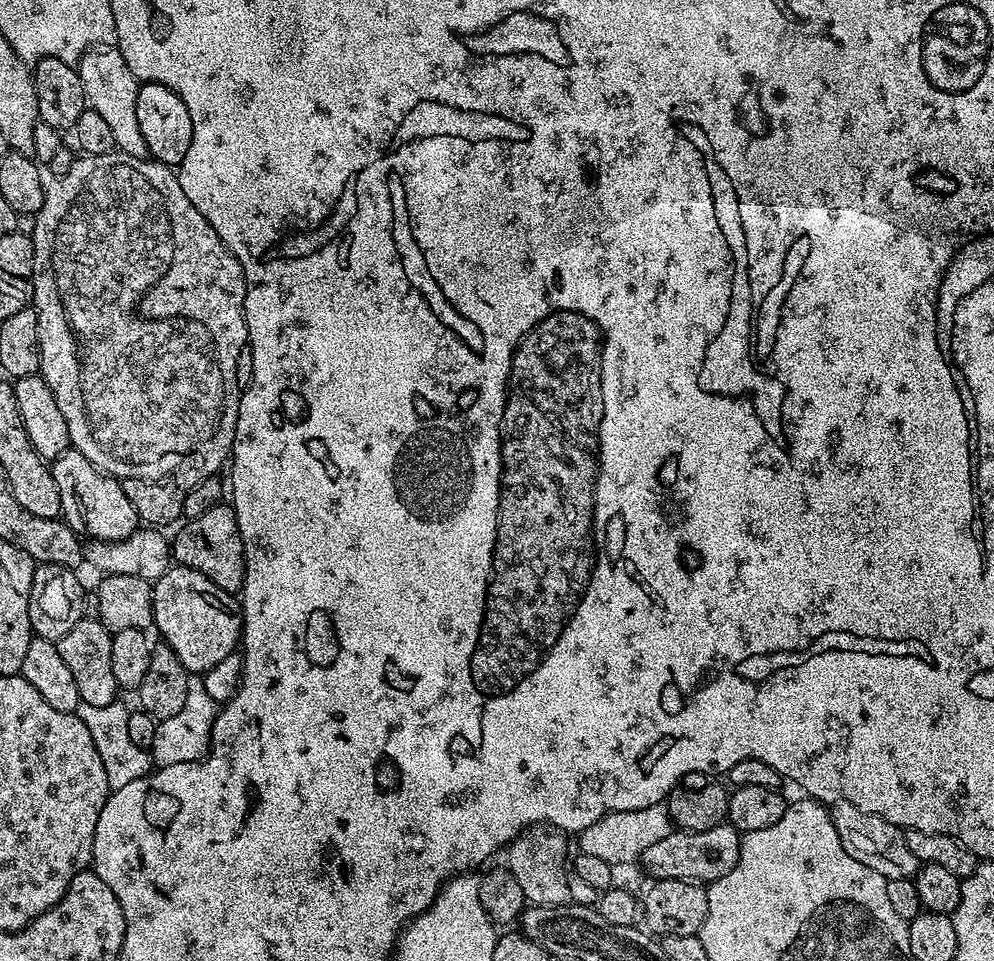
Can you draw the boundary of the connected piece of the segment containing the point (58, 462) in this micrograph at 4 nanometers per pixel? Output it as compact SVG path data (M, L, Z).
M69 447L50 464L54 482L58 482L58 494L62 494L60 511L64 523L69 524L81 537L93 540L125 540L136 531L136 511L126 498L124 485L117 477L108 475L86 458L77 448Z

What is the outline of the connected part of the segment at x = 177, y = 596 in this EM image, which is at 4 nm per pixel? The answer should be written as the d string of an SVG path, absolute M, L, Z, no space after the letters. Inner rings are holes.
M176 564L162 574L152 584L152 623L155 631L160 631L159 639L167 644L182 666L189 674L203 674L210 670L210 666L218 666L222 658L237 651L242 640L244 618L240 610L239 599L233 593L222 590L222 586L214 586L206 574L198 574L198 570L190 570L186 566Z

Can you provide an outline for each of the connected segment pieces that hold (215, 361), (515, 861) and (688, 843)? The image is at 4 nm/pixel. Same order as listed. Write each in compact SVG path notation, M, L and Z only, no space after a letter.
M109 154L107 156L85 156L81 155L79 157L80 160L76 160L72 165L69 166L68 169L65 170L64 173L60 176L60 181L57 182L56 185L49 187L44 194L44 201L42 202L42 206L40 207L39 212L35 213L36 217L36 225L34 226L34 230L31 234L32 237L32 245L34 246L34 258L32 259L32 304L36 309L36 317L38 318L38 338L40 339L40 370L39 375L43 376L44 381L48 386L50 386L50 390L58 390L60 386L66 386L68 388L68 382L70 382L70 388L72 388L72 396L76 398L76 370L74 370L74 366L76 366L76 362L72 362L72 364L68 364L68 362L50 362L50 356L48 354L66 354L66 346L62 346L62 348L50 348L48 346L48 342L50 340L74 340L76 336L82 336L84 332L86 334L120 334L120 340L124 342L124 344L140 344L140 340L142 340L142 350L144 350L144 344L146 344L146 350L142 352L142 370L144 370L144 374L150 374L150 390L152 392L156 392L156 396L158 396L158 400L170 400L170 404L172 406L176 406L176 400L180 400L182 404L180 404L180 408L184 406L184 408L188 408L188 414L192 414L192 416L184 416L184 418L180 418L180 420L184 420L184 426L188 428L188 434L192 434L192 442L190 442L190 446L192 448L198 448L196 452L200 452L200 448L202 448L202 452L204 452L204 444L206 444L206 456L200 456L198 454L198 458L196 458L196 468L194 467L194 462L188 466L186 464L186 469L190 468L190 478L195 477L197 475L198 470L204 474L216 474L221 470L220 467L225 467L226 461L231 457L232 454L232 439L234 438L234 434L236 433L236 423L238 422L238 406L240 405L240 393L241 389L238 386L238 378L236 377L236 367L238 366L238 354L242 354L242 350L248 344L248 327L246 326L246 318L244 317L244 299L246 298L246 286L244 285L244 271L242 270L242 266L238 262L238 258L233 252L228 249L228 247L222 242L222 238L218 238L218 234L214 230L214 226L210 226L210 222L206 222L206 218L202 218L202 214L198 214L198 210L194 206L194 202L190 202L190 198L186 198L186 190L182 190L182 186L180 185L179 175L169 165L167 164L157 164L155 160L151 158L145 158L143 160L139 160L138 158L134 158L133 156L123 156L120 154Z
M533 826L521 832L507 845L506 867L514 874L518 886L522 886L522 894L529 905L558 906L571 901L568 885L570 872L566 867L570 860L570 851L568 852L568 844L564 840L567 840L565 833L551 826Z
M725 822L710 830L682 832L674 830L666 838L654 842L642 853L648 872L656 880L691 880L693 882L720 882L734 870L742 855L741 833Z

